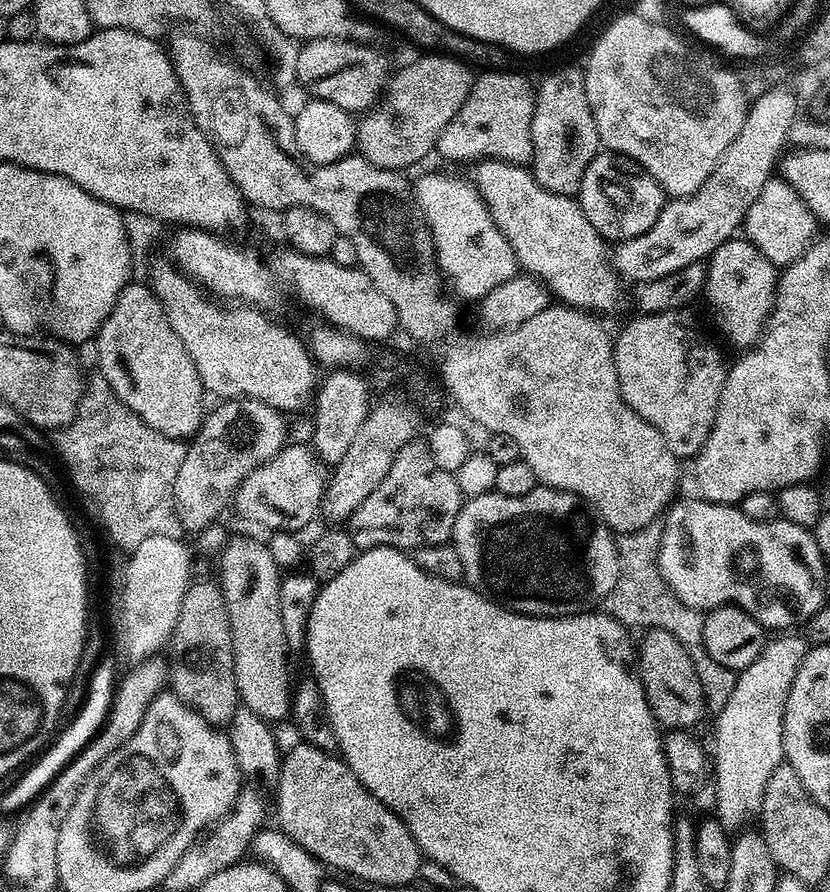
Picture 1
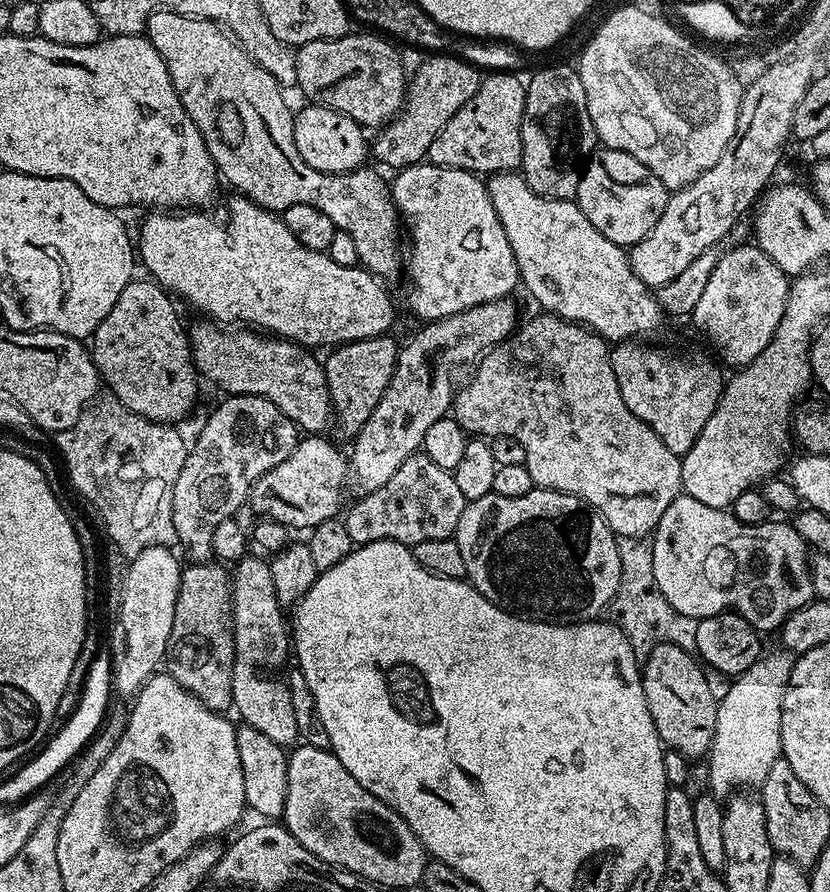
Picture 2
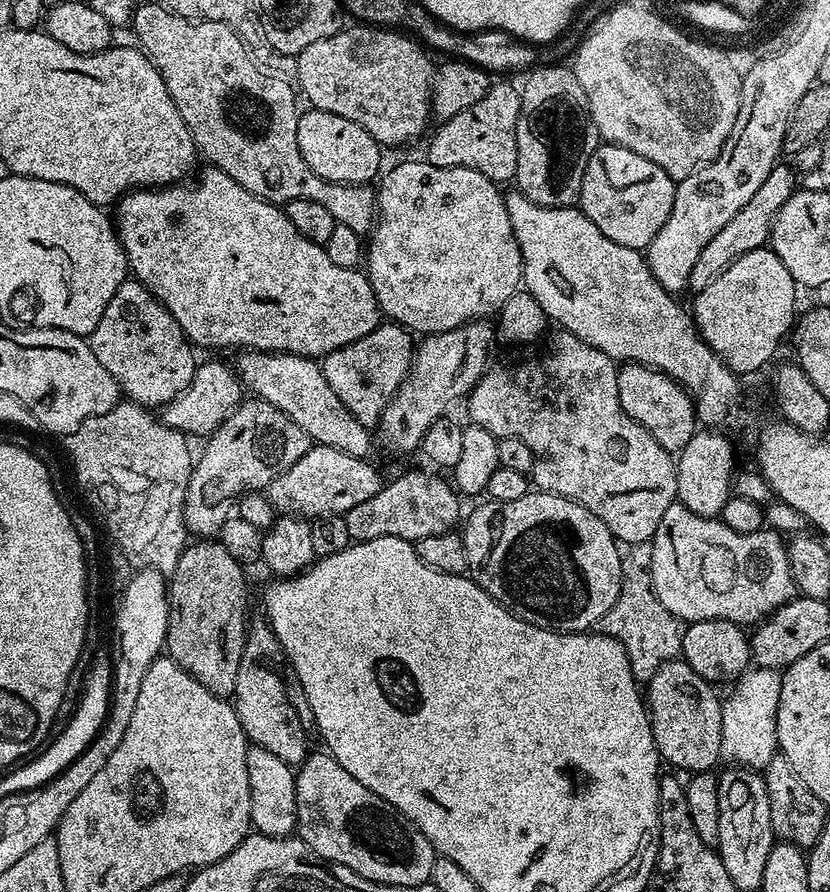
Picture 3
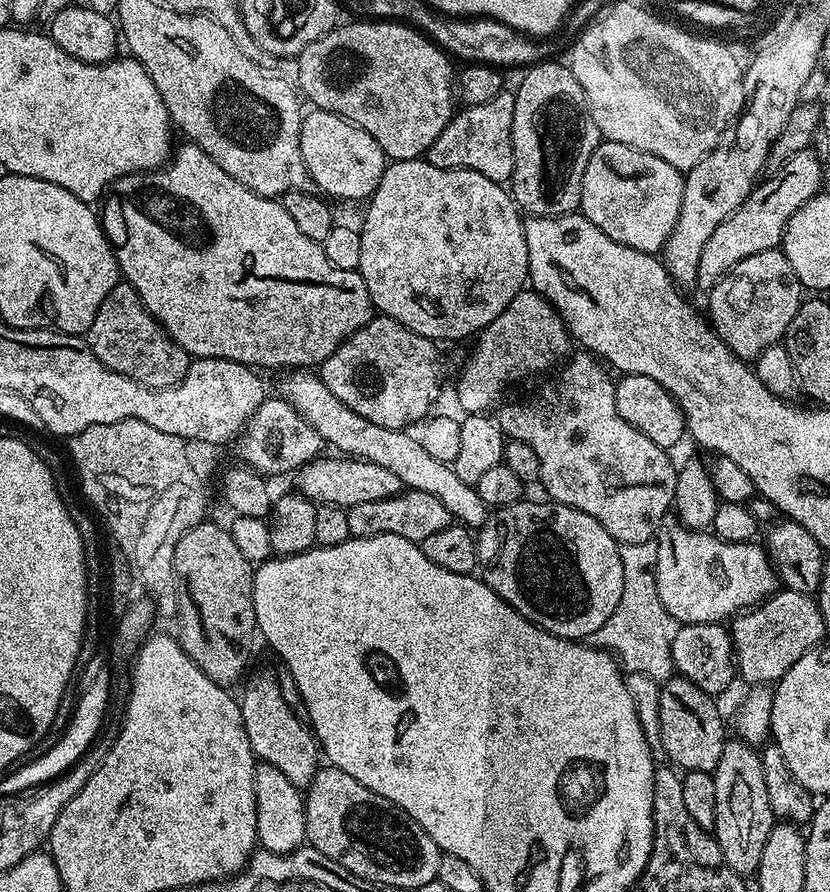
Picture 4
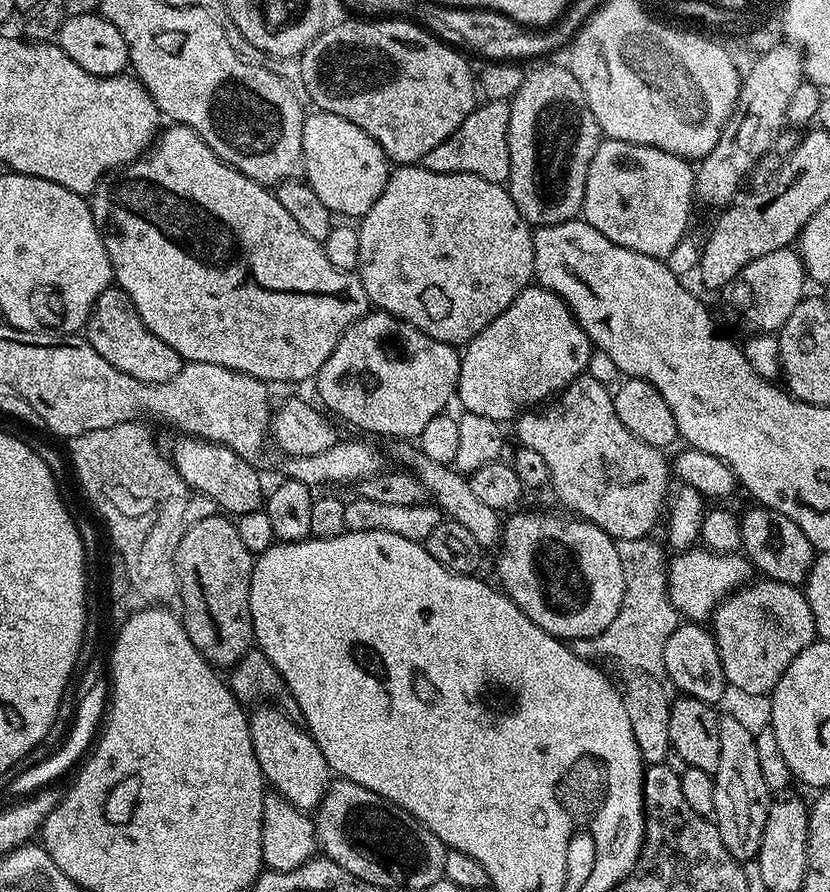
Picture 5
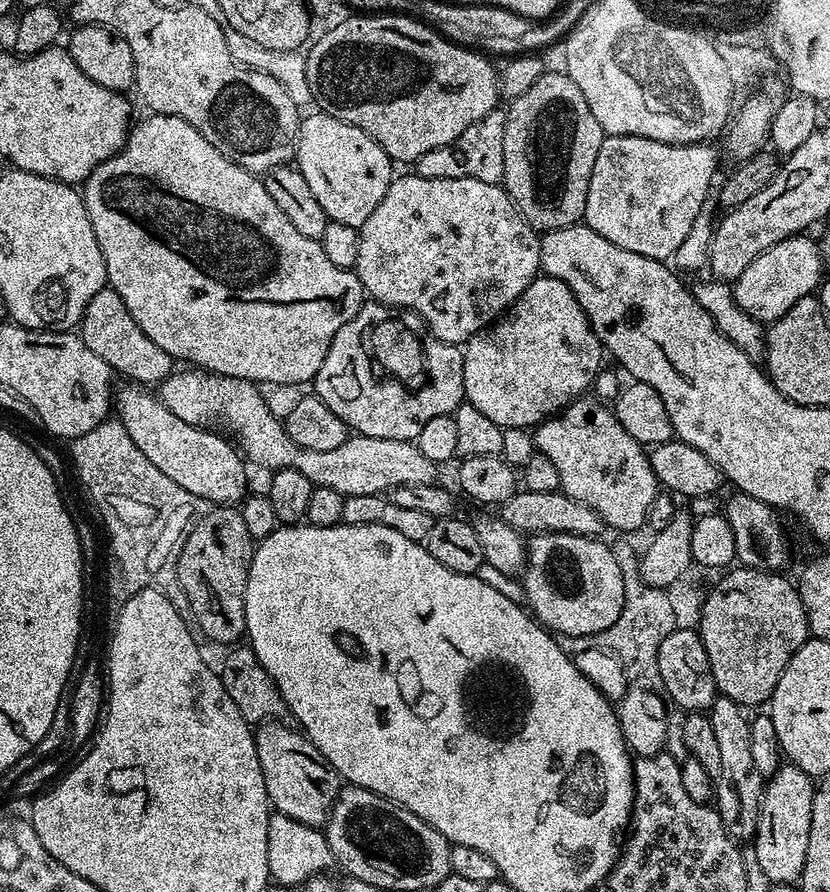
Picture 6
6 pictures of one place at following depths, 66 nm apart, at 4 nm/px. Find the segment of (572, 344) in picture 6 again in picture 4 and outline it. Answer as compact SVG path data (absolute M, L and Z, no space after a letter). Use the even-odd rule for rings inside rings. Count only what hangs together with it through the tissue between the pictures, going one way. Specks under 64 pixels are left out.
M521 290L510 302L510 306L498 314L498 318L494 318L494 322L479 332L474 343L476 345L456 384L456 400L464 414L487 413L488 407L492 403L495 405L501 399L499 396L511 384L516 384L527 376L555 369L570 352L570 337L564 319L546 297L538 295L534 290Z

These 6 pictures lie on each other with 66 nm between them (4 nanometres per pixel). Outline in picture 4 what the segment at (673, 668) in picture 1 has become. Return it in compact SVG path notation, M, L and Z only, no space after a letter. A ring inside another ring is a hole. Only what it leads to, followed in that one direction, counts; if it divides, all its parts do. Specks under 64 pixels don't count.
M679 674L663 681L659 688L660 705L656 708L656 716L660 719L660 744L673 760L669 761L684 772L715 772L726 739L717 701Z

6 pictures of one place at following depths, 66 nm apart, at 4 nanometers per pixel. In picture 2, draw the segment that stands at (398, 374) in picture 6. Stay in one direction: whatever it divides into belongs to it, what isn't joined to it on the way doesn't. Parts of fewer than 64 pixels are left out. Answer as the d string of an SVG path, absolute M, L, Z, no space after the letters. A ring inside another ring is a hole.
M385 334L333 347L329 351L332 353L329 354L328 360L323 361L335 419L344 423L344 428L349 434L359 432L366 418L374 414L374 406L378 406L394 374L398 344L390 337L391 335Z

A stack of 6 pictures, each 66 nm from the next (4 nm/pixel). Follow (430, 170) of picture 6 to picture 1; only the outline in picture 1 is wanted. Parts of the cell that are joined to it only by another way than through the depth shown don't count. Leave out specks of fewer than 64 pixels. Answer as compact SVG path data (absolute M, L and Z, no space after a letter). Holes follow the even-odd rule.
M484 70L472 81L472 89L462 102L462 110L446 122L446 130L436 139L437 157L471 165L482 160L501 160L507 164L531 165L530 122L534 118L536 93L533 81L516 72Z

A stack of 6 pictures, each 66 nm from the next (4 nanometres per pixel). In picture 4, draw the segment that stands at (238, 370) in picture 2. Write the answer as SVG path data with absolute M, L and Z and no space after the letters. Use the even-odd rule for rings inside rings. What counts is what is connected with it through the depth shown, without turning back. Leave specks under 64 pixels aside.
M292 370L281 376L284 377L280 380L279 395L287 404L294 406L294 410L298 410L298 414L302 414L310 426L314 426L329 449L345 457L374 462L374 466L391 470L405 489L414 488L434 494L434 498L438 498L450 510L453 518L469 529L479 530L484 525L490 509L482 502L482 498L478 498L475 487L462 482L462 478L454 474L452 465L438 462L438 458L431 456L419 442L414 442L411 431L374 426L374 422L366 422L366 418L354 414L350 406L334 398L326 382L315 371Z

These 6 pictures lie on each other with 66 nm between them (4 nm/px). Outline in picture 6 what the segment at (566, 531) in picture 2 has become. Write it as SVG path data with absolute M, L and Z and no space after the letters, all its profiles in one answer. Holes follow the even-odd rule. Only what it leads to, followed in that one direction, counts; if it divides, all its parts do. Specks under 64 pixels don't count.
M538 532L527 537L526 563L522 569L524 596L528 599L531 615L549 632L571 636L598 634L618 622L624 601L622 570L618 570L618 562L614 562L611 547L602 541L594 536L575 536L569 532Z

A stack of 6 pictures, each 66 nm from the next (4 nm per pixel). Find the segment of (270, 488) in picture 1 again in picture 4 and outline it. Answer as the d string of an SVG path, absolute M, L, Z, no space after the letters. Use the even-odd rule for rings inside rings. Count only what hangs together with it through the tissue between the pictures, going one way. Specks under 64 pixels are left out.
M336 454L321 455L304 464L295 473L295 487L300 495L317 505L333 504L339 508L353 508L362 502L374 502L382 498L396 496L402 490L398 477L391 470L385 470L382 466L374 466L374 462L357 460L355 458L341 458Z

